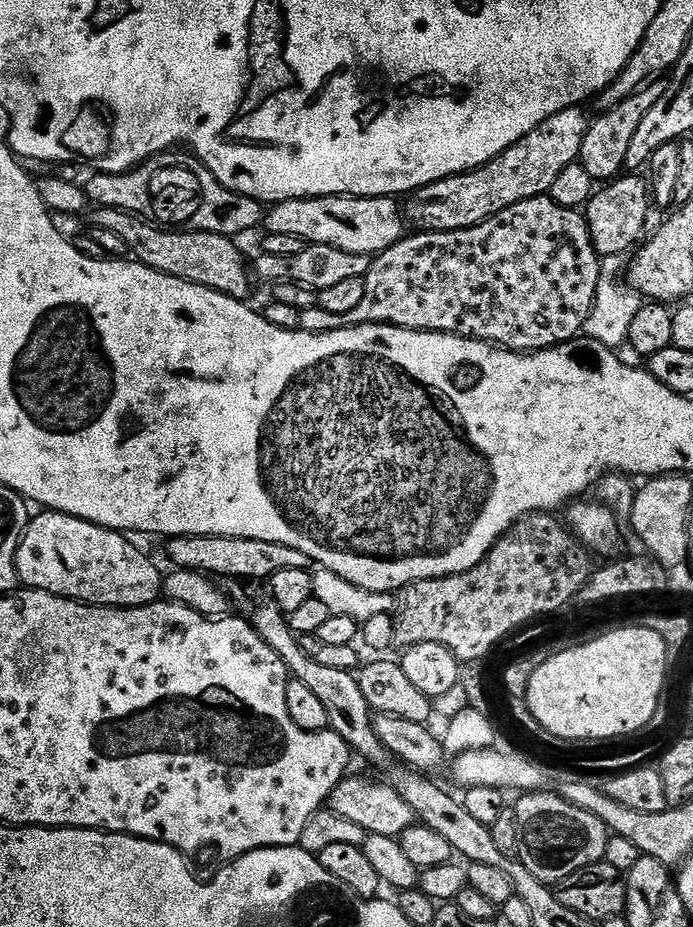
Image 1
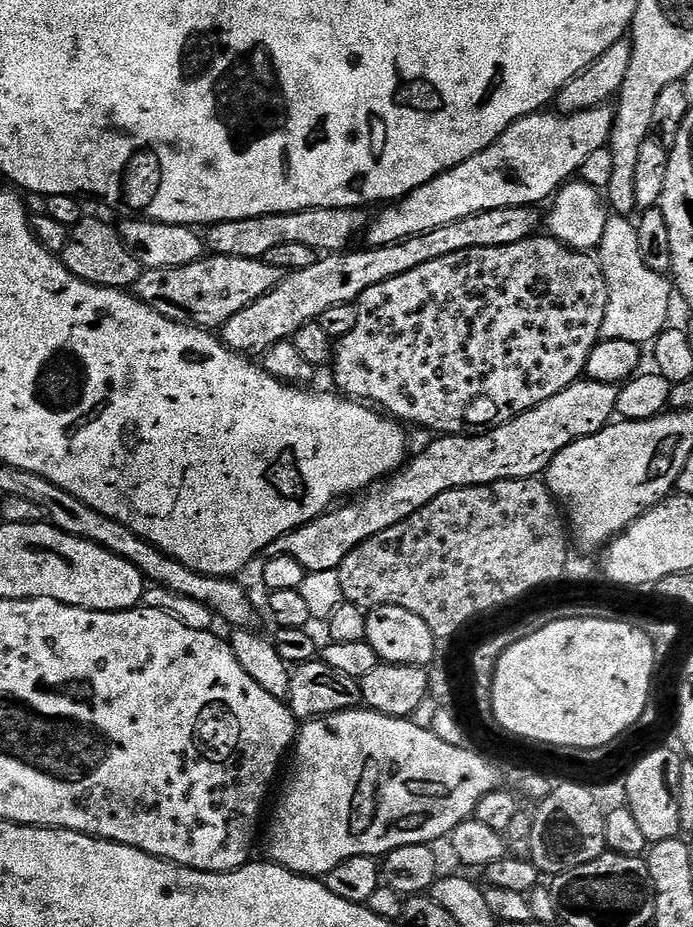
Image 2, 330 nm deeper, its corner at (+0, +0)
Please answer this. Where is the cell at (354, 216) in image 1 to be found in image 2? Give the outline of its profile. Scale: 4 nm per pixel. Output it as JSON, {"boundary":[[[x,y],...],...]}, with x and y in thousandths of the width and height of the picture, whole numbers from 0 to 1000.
{"boundary":[[[867,114],[818,123],[781,119],[743,129],[701,162],[550,223],[550,229],[535,234],[528,247],[530,266],[573,263],[595,255],[632,248],[632,244],[649,244],[661,239],[661,235],[678,235],[678,231],[779,222],[784,216],[795,217],[835,187],[840,175],[846,175],[857,162],[877,159],[885,124],[882,115]]]}

